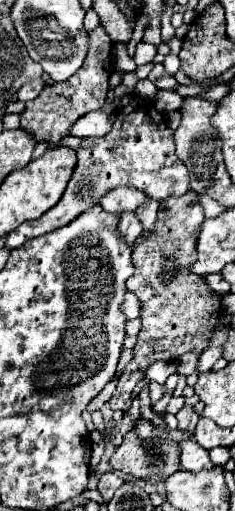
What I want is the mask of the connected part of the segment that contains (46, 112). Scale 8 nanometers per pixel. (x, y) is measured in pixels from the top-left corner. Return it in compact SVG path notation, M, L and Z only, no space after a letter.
M99 25L99 29L89 33L89 51L87 51L87 57L85 57L83 65L79 67L79 71L73 73L63 83L47 85L35 101L27 103L25 111L19 115L21 127L27 129L29 133L33 133L35 141L51 141L55 145L55 143L59 143L61 137L65 137L69 133L69 127L81 115L101 109L101 105L107 97L107 89L109 89L109 75L113 73L113 63L109 59L109 51L111 51L111 39Z

